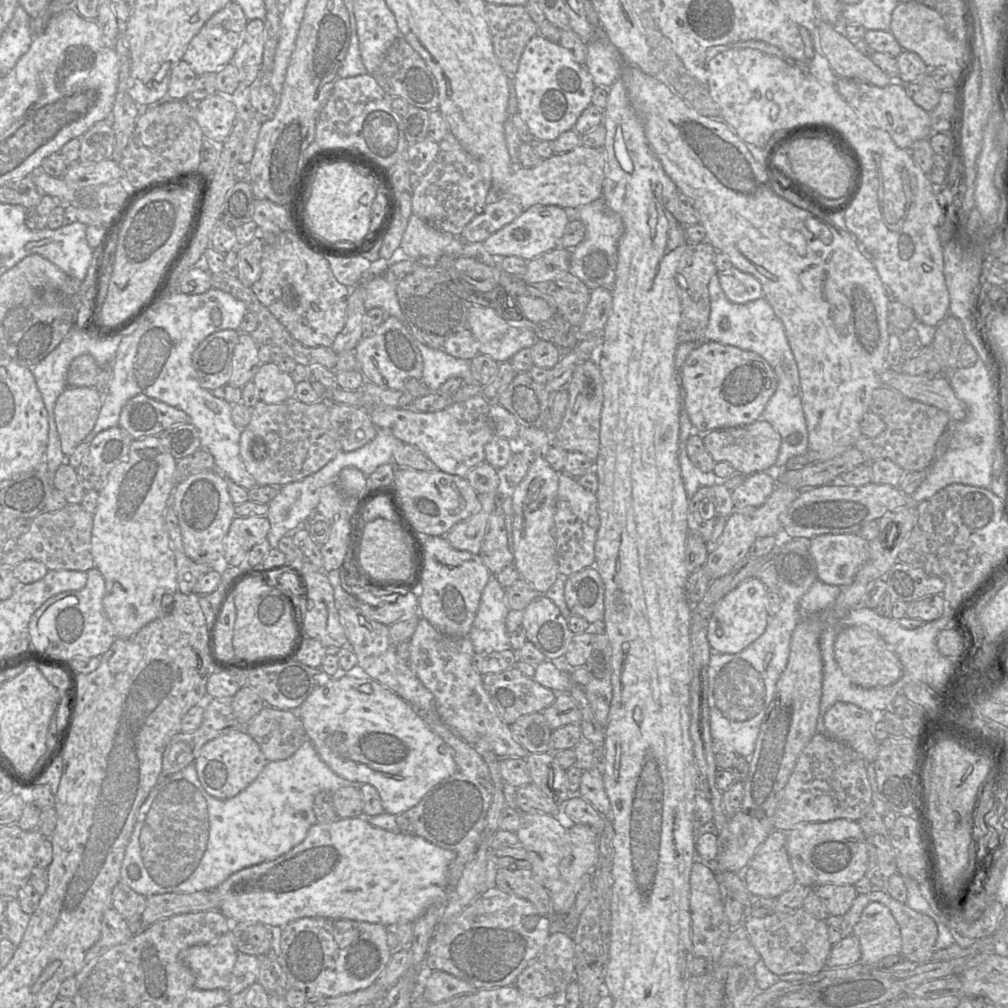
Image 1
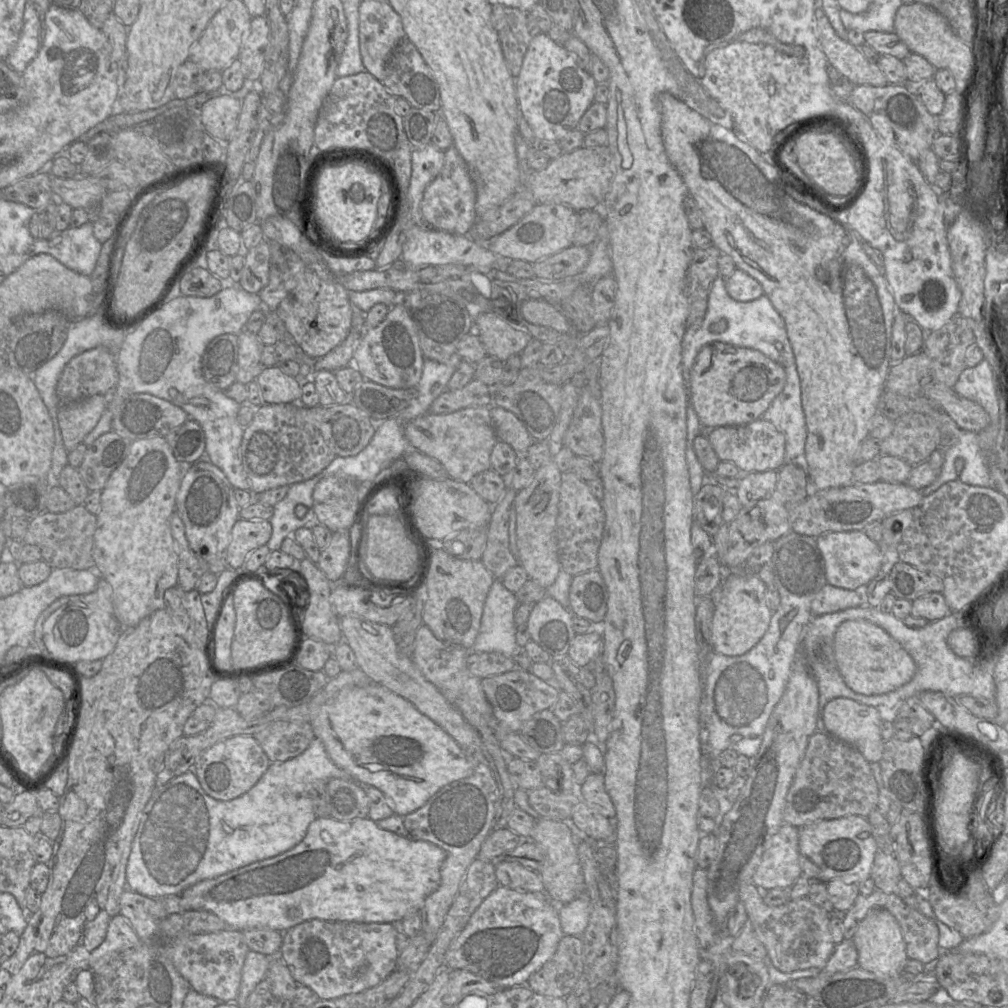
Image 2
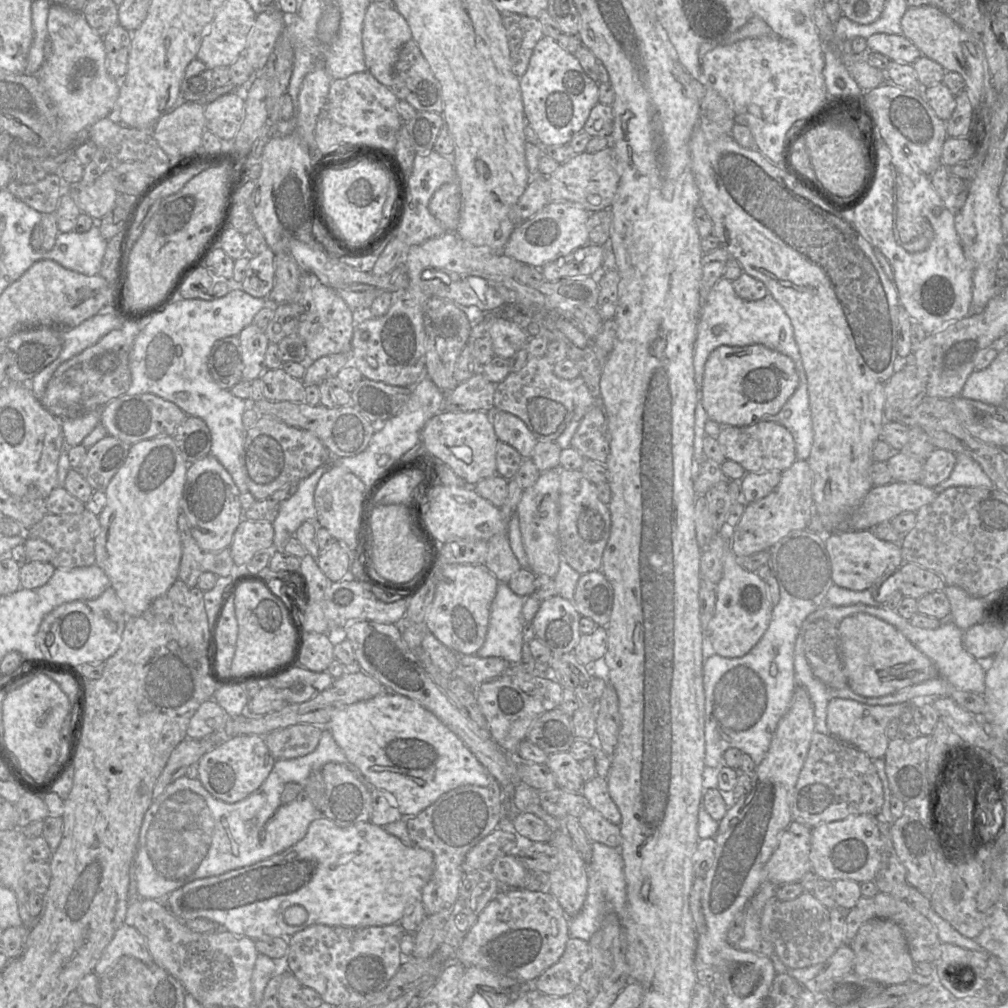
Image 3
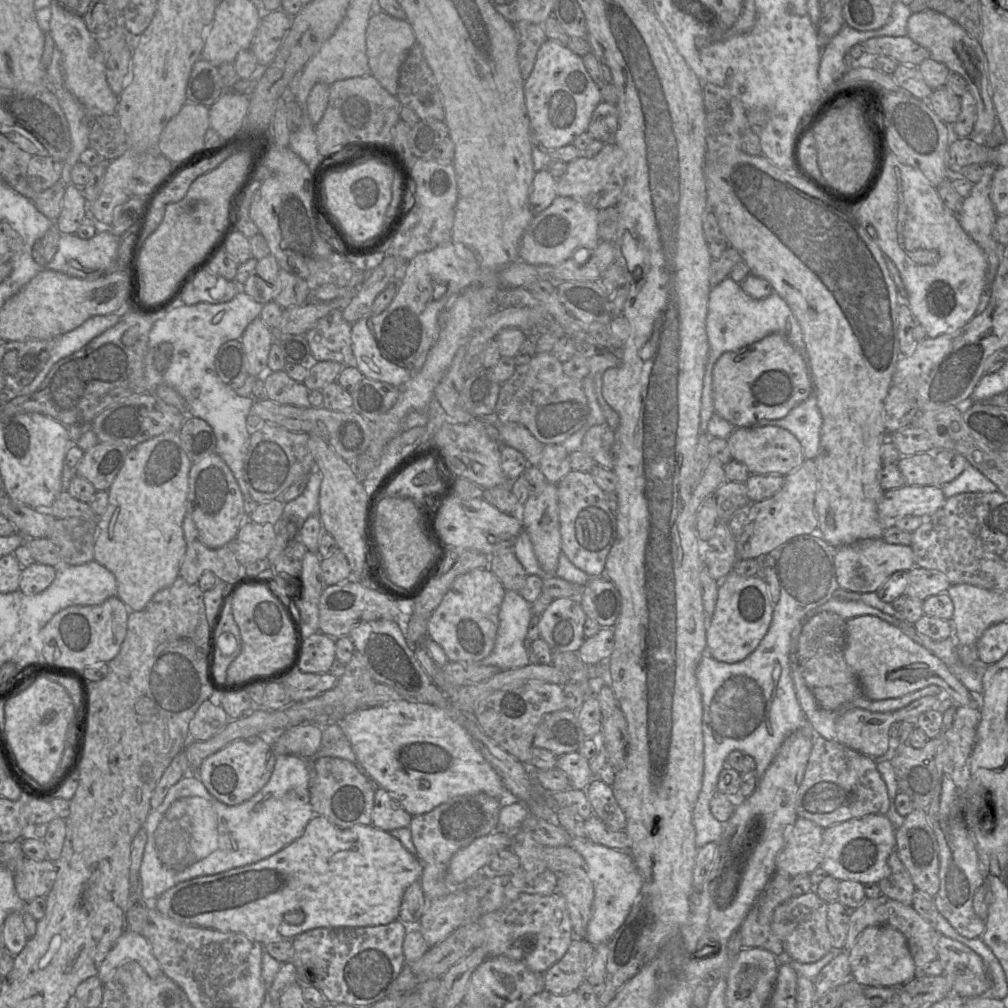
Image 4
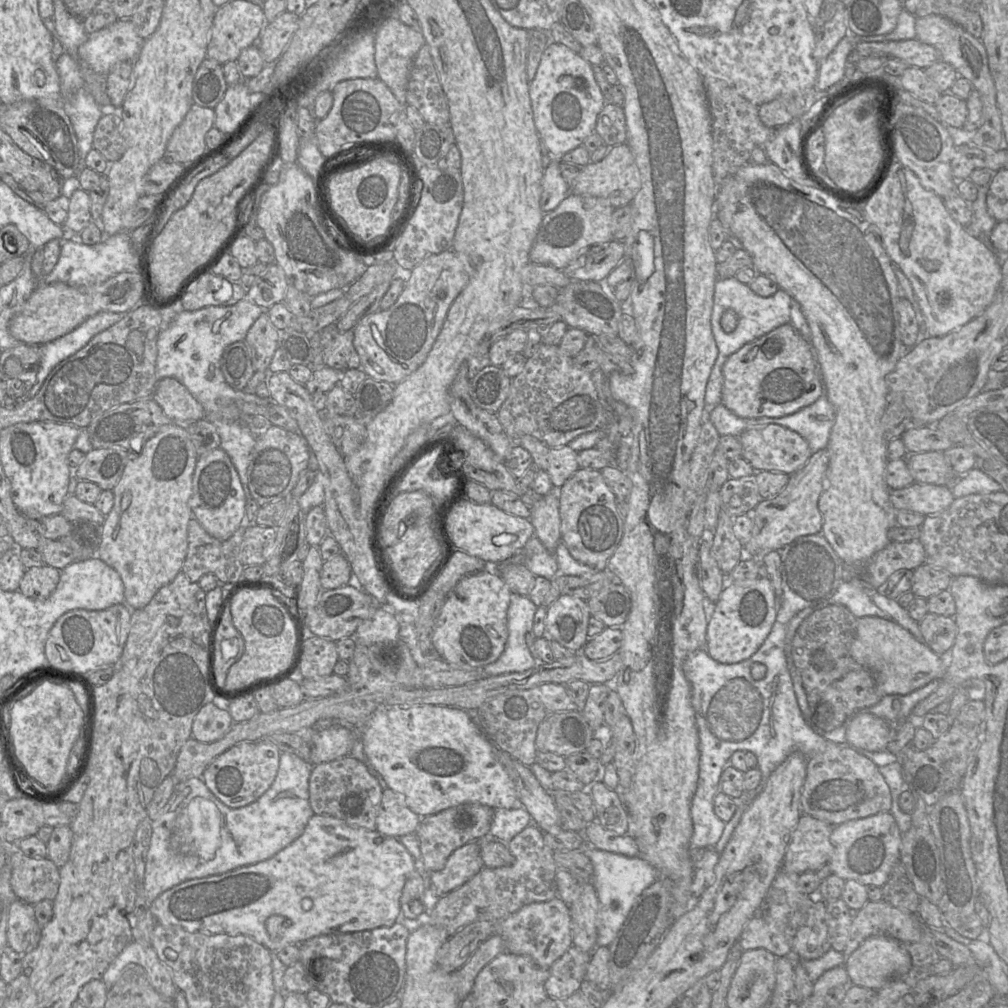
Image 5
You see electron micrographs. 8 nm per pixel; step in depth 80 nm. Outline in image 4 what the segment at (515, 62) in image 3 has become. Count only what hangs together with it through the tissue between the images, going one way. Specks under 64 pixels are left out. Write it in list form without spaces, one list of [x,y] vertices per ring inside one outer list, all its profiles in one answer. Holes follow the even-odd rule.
[[[528,21],[511,23],[518,39],[518,64],[521,76],[526,80],[534,67],[537,52],[547,40],[542,24]]]

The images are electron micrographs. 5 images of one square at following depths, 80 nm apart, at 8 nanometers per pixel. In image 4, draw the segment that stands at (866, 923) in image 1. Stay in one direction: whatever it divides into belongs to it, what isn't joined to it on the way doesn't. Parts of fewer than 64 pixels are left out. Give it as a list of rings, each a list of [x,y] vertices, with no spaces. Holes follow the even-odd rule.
[[[889,925],[865,928],[848,954],[851,977],[864,987],[899,987],[916,977],[906,938]]]

